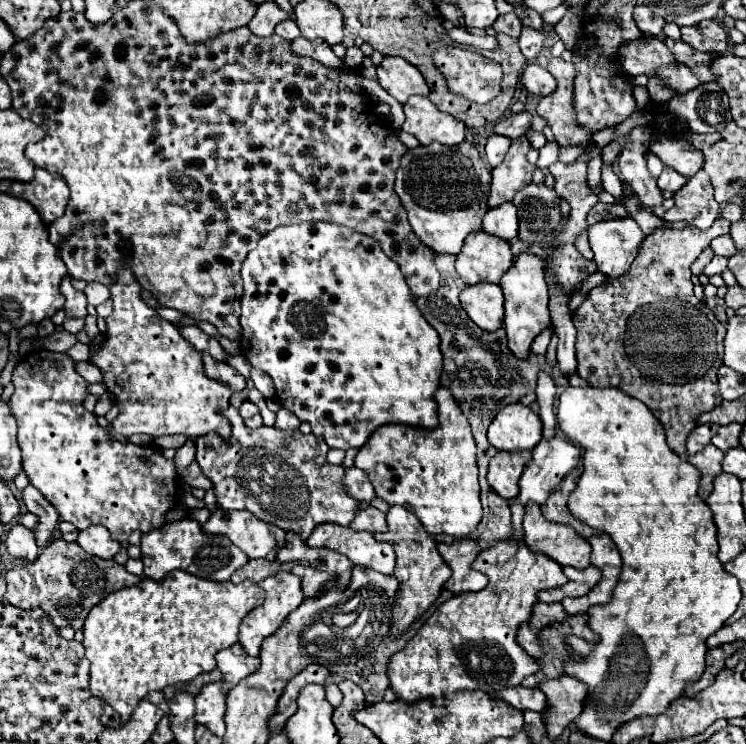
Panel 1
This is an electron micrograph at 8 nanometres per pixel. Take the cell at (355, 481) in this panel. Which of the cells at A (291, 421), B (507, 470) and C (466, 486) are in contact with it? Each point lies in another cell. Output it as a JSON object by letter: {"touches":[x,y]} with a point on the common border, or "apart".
{"A":"apart","B":"apart","C":{"touches":[368,478]}}

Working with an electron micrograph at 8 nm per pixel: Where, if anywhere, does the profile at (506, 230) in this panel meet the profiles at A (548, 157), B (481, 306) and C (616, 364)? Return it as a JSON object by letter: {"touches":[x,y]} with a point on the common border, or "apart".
{"A":"apart","B":"apart","C":"apart"}

